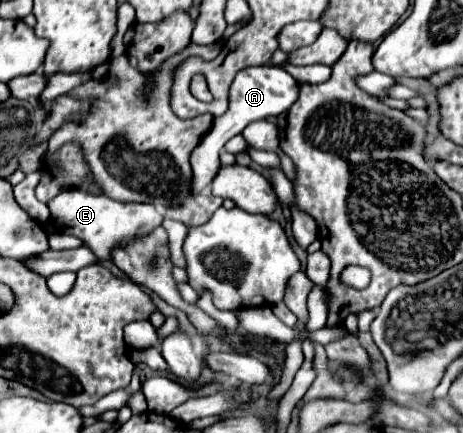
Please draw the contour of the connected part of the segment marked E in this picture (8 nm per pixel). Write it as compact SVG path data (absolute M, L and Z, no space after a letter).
M79 189L59 193L51 201L47 201L47 207L49 207L49 213L51 213L49 221L55 227L55 231L81 237L81 241L85 241L89 245L89 249L93 249L93 253L103 261L111 261L113 249L123 247L131 239L147 237L163 221L161 213L151 203L131 203L131 205L127 205L127 203L109 199L105 195L81 193Z

